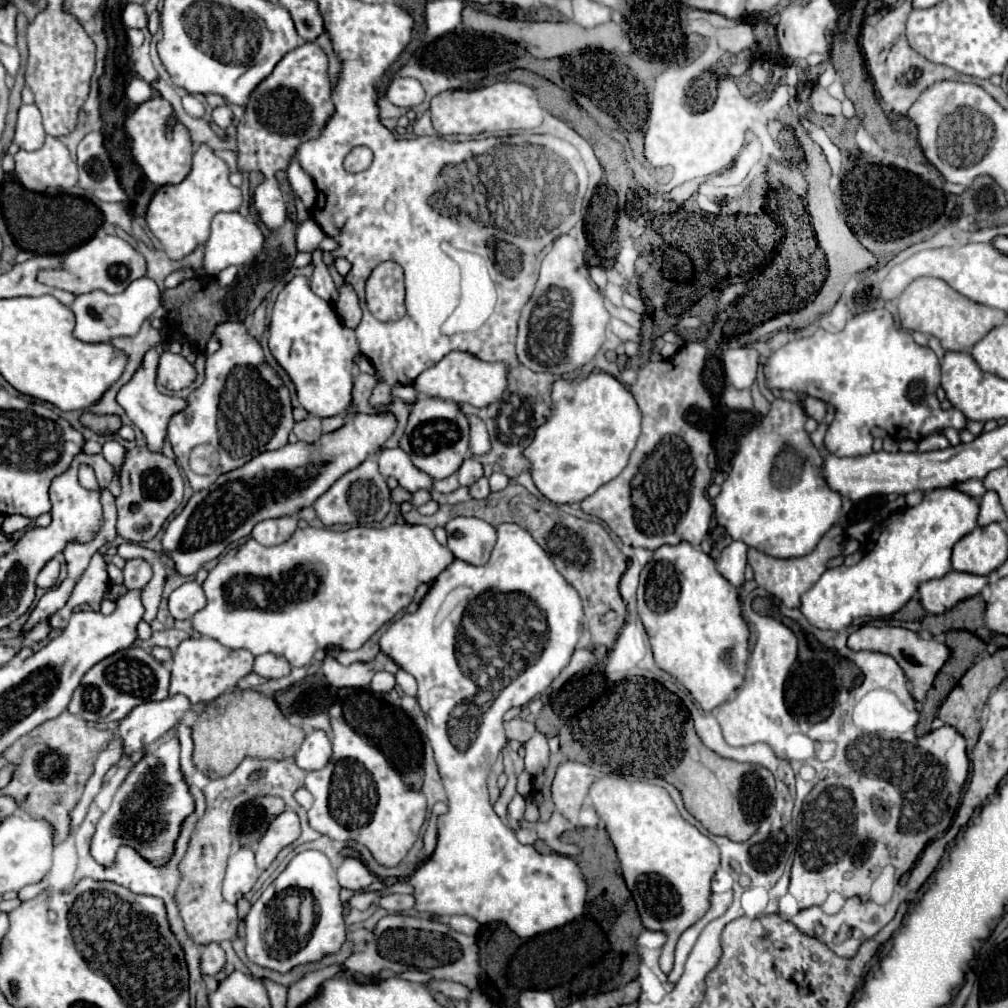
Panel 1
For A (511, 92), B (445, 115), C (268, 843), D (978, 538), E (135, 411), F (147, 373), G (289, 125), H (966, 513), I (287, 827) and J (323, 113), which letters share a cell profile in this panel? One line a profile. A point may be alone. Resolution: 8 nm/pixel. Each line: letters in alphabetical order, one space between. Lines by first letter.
A B
C I
D
E F
G J
H

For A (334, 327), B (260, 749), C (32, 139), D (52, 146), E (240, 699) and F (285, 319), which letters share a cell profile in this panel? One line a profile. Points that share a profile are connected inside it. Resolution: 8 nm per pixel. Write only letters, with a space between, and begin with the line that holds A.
A F
B E
C
D

